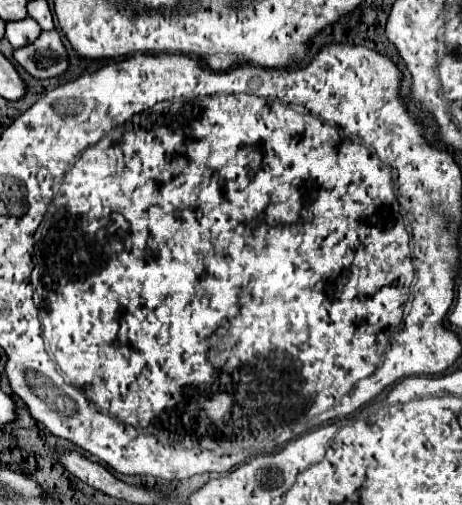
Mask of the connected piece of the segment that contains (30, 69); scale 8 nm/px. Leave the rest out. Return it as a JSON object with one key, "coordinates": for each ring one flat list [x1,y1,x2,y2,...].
{"coordinates":[[42,30,38,40,22,48,14,48,12,56,32,78,38,80,60,76,68,68,66,50,56,30]]}

